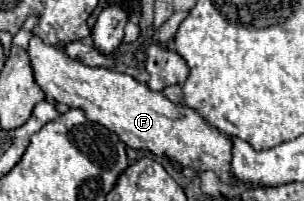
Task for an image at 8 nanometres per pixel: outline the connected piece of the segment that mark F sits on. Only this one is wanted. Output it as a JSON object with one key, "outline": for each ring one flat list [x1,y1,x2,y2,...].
{"outline":[[36,36,30,40,28,54,36,84,46,92,46,96,52,96,56,102,70,108,82,108,90,122,98,122,110,132,116,132,126,146,166,156,180,168,192,168,198,174,212,170,224,184,240,184,230,170,232,138,210,126,196,110,170,102,162,92,152,92,146,84,136,82,124,72,116,72,112,68,90,68,72,60,66,52,44,44]]}

